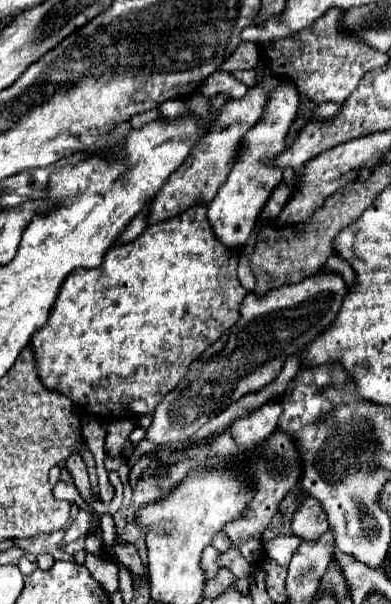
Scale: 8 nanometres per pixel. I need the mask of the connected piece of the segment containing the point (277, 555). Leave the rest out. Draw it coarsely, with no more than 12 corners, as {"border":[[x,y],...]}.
{"border":[[278,535],[264,543],[268,557],[288,565],[302,539]]}

